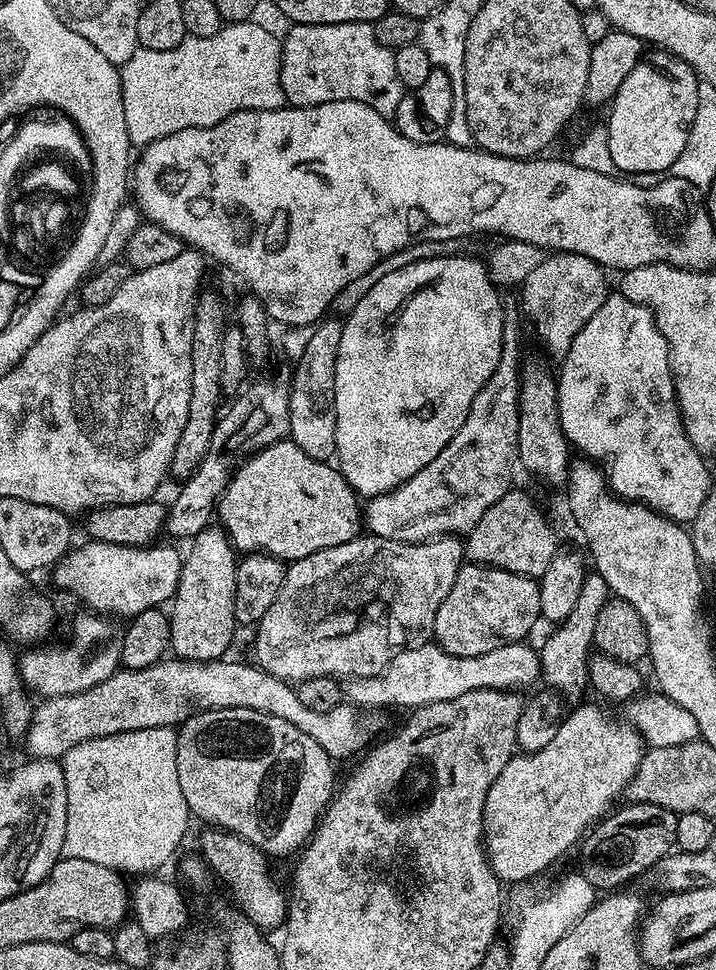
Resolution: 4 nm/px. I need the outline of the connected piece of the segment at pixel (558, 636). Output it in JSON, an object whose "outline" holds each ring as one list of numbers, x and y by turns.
{"outline":[[594,570,589,571,582,582,582,590,578,593,574,610,570,610,567,618,553,627,556,629,545,638,544,645,539,645,540,675,543,683,548,683,549,685,545,685,565,701,576,699,579,701,581,699,579,696,584,691,589,691,588,662,594,648,592,643,594,626,598,622,598,614,602,611,602,606,606,606,608,599,610,593,606,586,606,578,602,578,602,574]]}

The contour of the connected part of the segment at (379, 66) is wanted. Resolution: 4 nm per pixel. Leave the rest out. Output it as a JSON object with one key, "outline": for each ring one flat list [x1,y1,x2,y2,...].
{"outline":[[342,22,341,24,292,24,288,33,282,36,282,90,284,91,285,101,293,108,309,108,310,106,318,106,326,102,342,102,349,100,350,102,362,102,366,106,370,106,374,110,378,110,378,114,392,118,395,117,400,100,406,94,406,90,400,84,398,78,398,70,394,70,394,51,391,48,382,46,382,42,378,42,378,38,374,38,374,30,372,25,363,24,362,22]]}

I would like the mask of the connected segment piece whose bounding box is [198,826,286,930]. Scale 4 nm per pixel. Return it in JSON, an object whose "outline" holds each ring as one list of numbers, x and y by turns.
{"outline":[[208,826,203,830,205,832,200,836,198,852,204,863,208,865,209,873,215,879,217,876,222,883,232,887,232,896,237,900,235,903,239,911,248,916,250,922,254,922,254,926,262,930,279,929,286,919,286,892,276,885,275,878,268,873,269,857,250,842,246,842,246,838,228,832,225,828]]}

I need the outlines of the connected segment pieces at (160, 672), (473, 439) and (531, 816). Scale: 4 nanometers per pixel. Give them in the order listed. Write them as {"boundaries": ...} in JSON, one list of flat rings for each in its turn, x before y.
{"boundaries":[[[165,658,142,670,118,670,110,678,98,682,98,686,90,686,90,690,78,694,47,697,35,705,32,721,28,723,27,755,38,760,60,760,74,750,74,746,94,738,130,730,176,728,200,712,227,708,258,710,282,718,282,722,290,722,290,726,298,726,302,734,314,738,314,742,318,742,336,762,342,756,363,753,369,747,372,720,368,716,371,715,347,702,334,706,334,710,310,710,298,702,298,694,291,683,266,674,255,663,247,663,239,664,227,658,204,663]],[[512,304,500,305,503,348,498,366,471,402,470,414,442,453,394,491,367,501,364,524,371,535,417,544,438,536,466,534,477,525,486,510,502,498,502,494,511,491,512,476,518,462,522,308,512,308]],[[583,704,561,719,558,734,554,734,554,739,542,746,542,750,513,755,486,794,484,850,494,874,505,885,528,880,546,871,571,848,573,851,581,837,617,803,615,800,625,795,628,783,642,762,646,745,631,724,607,716,596,704]]]}

